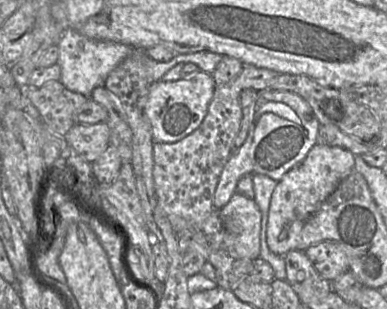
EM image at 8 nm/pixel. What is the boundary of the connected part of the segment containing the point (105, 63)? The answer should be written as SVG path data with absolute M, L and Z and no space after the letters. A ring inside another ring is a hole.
M65 30L58 44L60 82L70 91L90 96L97 87L104 84L109 73L135 50L130 46L87 38L75 30Z

